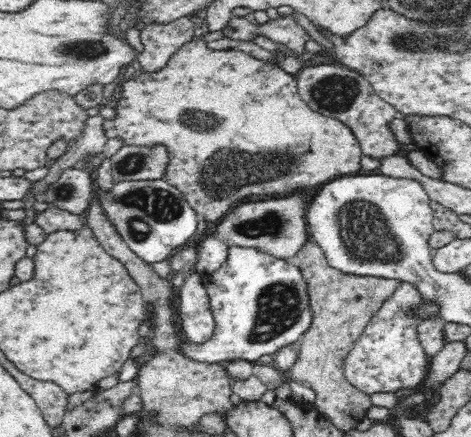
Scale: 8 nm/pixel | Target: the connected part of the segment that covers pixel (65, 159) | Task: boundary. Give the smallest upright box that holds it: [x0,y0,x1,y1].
[32,114,108,199]

